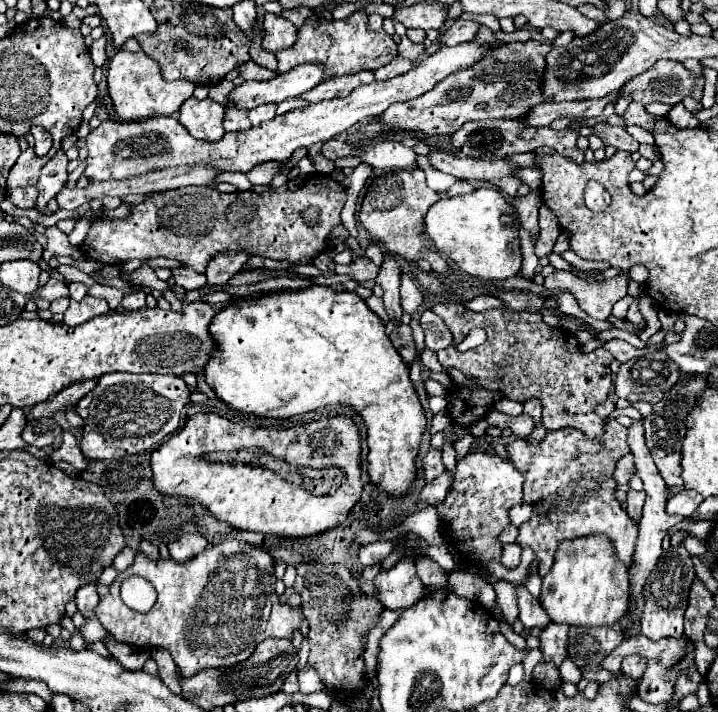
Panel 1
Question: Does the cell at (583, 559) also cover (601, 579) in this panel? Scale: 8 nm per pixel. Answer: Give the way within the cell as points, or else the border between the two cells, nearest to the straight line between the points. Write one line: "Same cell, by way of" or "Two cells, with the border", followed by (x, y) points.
Same cell, by way of (595, 568)

